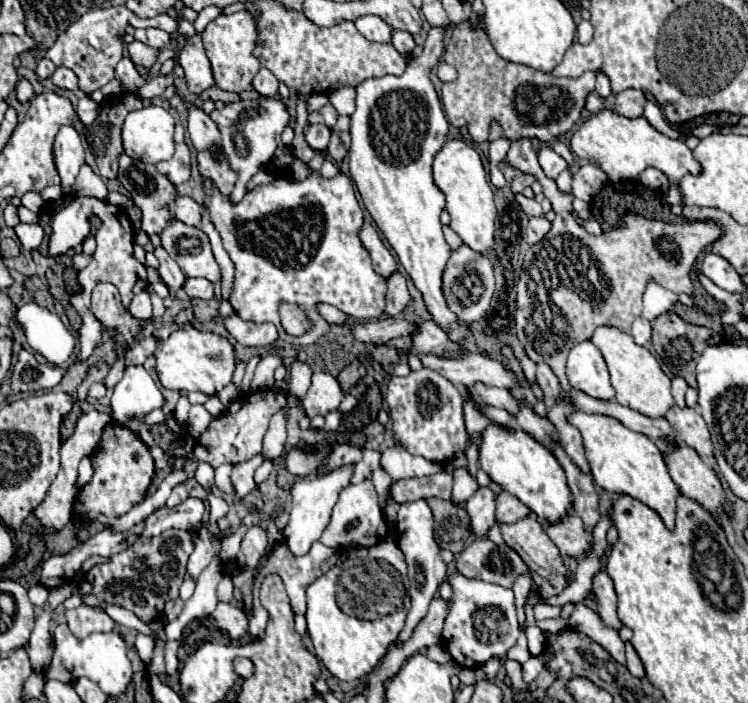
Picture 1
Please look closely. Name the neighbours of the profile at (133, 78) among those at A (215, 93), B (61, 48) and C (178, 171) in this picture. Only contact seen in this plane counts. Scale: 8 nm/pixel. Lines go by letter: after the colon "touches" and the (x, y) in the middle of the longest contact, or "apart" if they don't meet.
A: apart
B: touches (116, 65)
C: apart

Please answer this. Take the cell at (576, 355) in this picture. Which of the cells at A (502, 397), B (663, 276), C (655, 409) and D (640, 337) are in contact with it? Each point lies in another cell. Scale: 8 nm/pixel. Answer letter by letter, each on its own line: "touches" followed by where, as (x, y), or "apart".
A: apart
B: touches (566, 360)
C: touches (606, 366)
D: apart

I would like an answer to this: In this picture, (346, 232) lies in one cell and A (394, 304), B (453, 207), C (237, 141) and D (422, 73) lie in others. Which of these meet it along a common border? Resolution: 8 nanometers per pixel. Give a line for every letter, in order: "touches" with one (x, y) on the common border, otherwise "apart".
A: touches (385, 297)
B: apart
C: touches (236, 201)
D: touches (353, 183)

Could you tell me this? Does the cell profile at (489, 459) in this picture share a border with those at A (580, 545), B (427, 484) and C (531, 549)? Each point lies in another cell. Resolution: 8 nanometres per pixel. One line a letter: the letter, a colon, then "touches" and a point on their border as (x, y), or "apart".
A: touches (558, 520)
B: apart
C: touches (537, 518)

